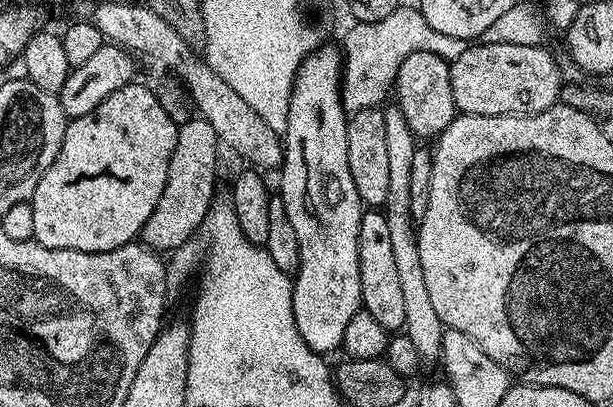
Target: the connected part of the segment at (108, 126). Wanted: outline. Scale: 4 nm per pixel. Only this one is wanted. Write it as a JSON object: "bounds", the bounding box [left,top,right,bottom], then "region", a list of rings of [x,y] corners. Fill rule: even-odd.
{"bounds":[29,80,179,252],"region":[[[136,80],[125,88],[117,88],[117,92],[113,92],[113,96],[105,96],[93,112],[68,121],[53,164],[41,176],[29,199],[33,208],[34,241],[45,248],[109,252],[136,241],[142,235],[145,220],[153,216],[153,208],[157,208],[161,192],[165,192],[169,160],[177,144],[179,127],[161,108],[154,89],[150,85],[142,86],[141,82]]]}

